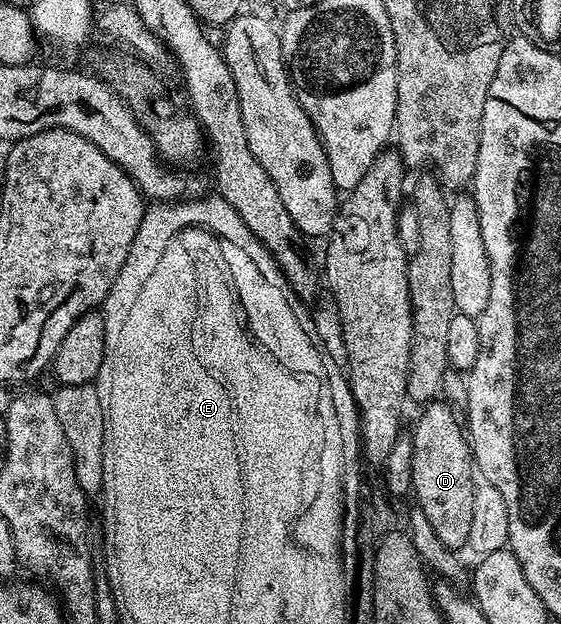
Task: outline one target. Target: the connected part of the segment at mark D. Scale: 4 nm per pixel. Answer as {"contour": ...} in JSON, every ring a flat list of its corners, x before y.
{"contour":[[443,400,426,403,422,410,415,435,409,438,413,498,416,498,417,507,425,512,438,539,451,550,459,552,467,546,469,532,473,528,477,474,473,469,471,444,460,415,458,418]]}

